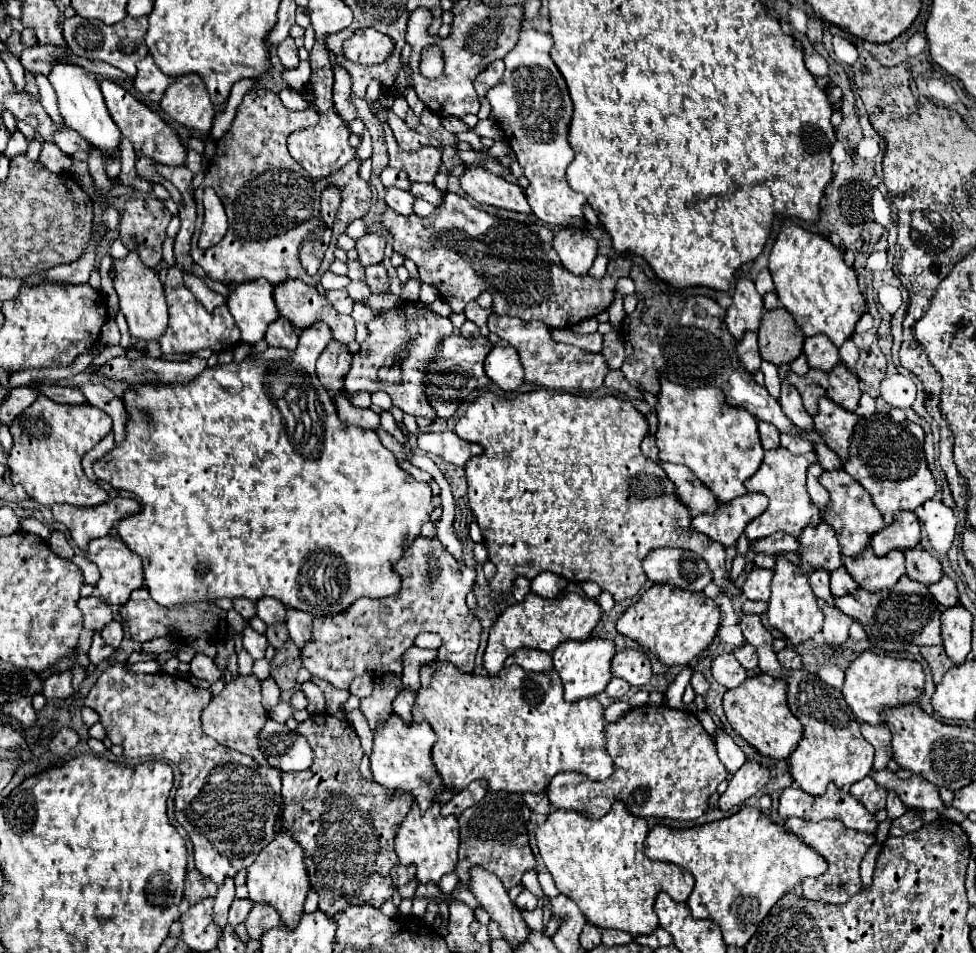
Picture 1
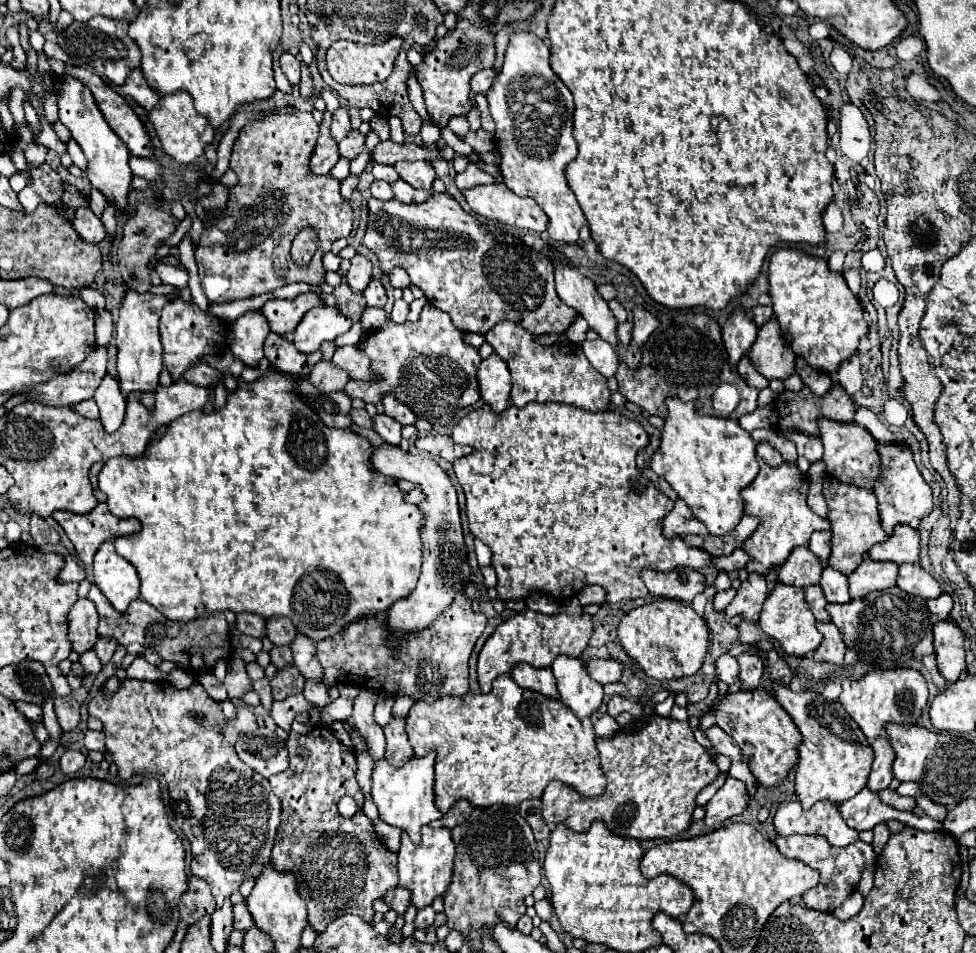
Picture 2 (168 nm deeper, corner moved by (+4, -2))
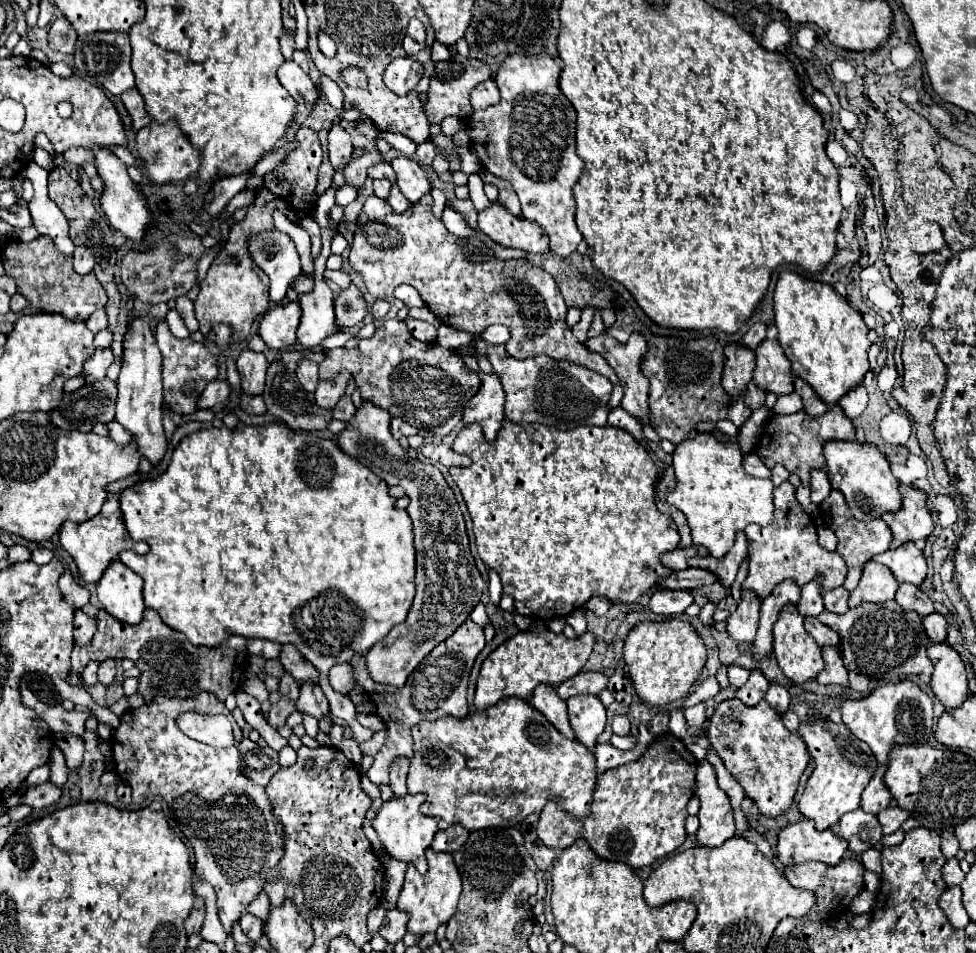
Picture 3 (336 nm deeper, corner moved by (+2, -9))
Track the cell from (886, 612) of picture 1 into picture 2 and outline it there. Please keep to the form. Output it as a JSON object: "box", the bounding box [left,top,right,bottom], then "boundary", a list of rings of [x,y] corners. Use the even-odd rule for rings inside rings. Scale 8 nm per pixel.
{"box":[820,567,934,671],"boundary":[[[828,567],[822,573],[820,587],[824,591],[826,601],[830,601],[826,605],[826,611],[830,613],[832,623],[840,629],[844,637],[844,645],[848,649],[854,649],[860,661],[870,671],[898,669],[910,659],[922,659],[934,653],[930,611],[926,609],[926,601],[922,597],[914,597],[904,593],[898,587],[890,587],[886,591],[870,593],[862,599],[850,601],[848,579],[832,567]],[[838,603],[844,603],[844,605],[838,605]]]}

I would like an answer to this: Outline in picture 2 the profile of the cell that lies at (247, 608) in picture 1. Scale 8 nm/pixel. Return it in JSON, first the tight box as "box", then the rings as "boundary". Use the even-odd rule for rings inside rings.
{"box":[236,613,266,639],"boundary":[[[238,613],[236,629],[250,637],[258,637],[258,639],[266,637],[266,621],[262,621],[262,617],[256,617],[252,613]]]}

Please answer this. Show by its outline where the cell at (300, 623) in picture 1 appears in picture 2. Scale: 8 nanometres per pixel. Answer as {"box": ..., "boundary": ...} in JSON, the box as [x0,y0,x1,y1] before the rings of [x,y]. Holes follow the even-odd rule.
{"box":[290,635,322,683],"boundary":[[[298,635],[294,639],[294,643],[290,645],[290,649],[292,649],[292,655],[294,655],[294,667],[302,673],[302,677],[306,681],[322,683],[322,667],[316,659],[314,643],[308,637]]]}

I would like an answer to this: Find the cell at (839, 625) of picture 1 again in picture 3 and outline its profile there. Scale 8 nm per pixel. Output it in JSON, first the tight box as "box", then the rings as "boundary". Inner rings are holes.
{"box":[816,646,848,684],"boundary":[[[824,646],[822,648],[822,658],[824,658],[824,670],[816,676],[820,684],[848,684],[848,670],[842,664],[840,658],[840,648],[838,646]]]}

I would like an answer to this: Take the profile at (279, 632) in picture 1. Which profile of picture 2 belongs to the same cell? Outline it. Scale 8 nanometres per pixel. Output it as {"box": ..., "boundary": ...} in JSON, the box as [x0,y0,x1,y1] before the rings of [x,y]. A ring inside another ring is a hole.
{"box":[270,647,292,671],"boundary":[[[274,647],[274,649],[270,651],[270,657],[272,657],[272,665],[274,665],[278,671],[292,665],[292,651],[290,651],[290,647]]]}

